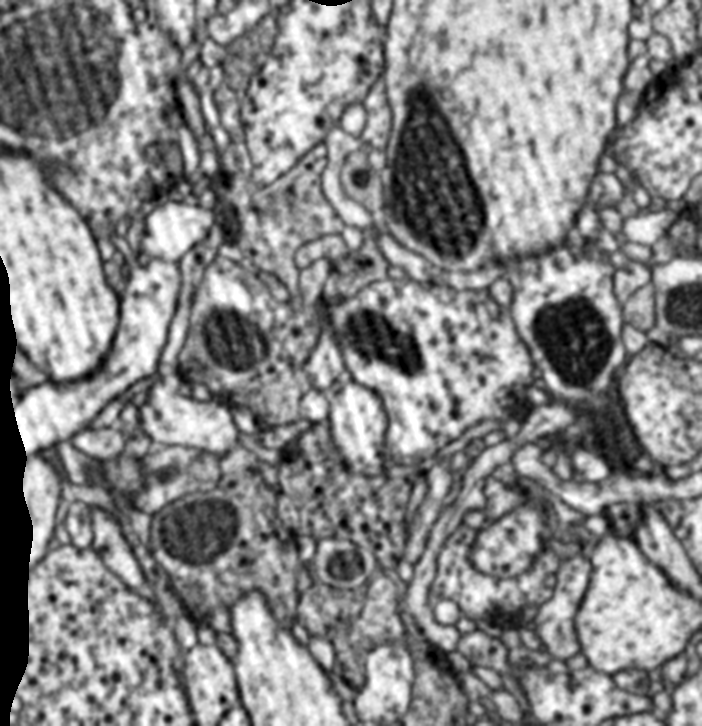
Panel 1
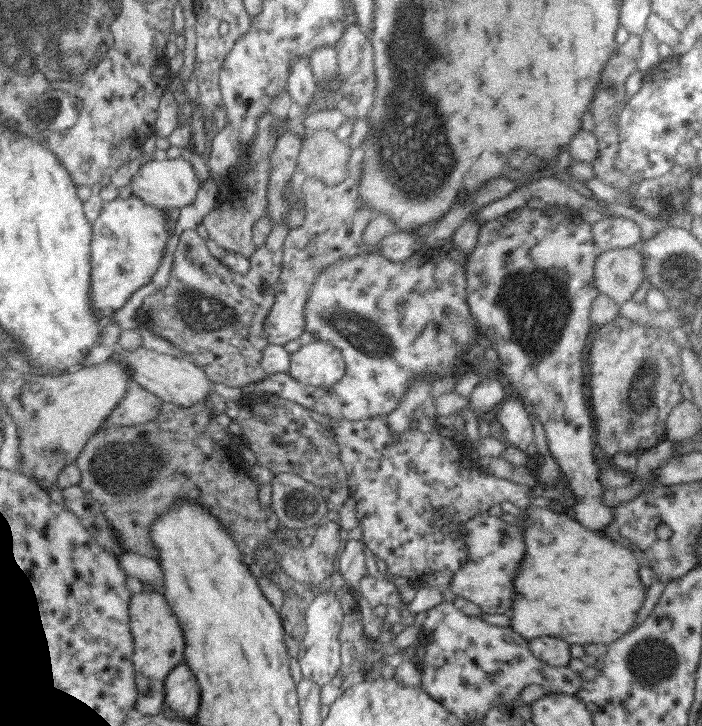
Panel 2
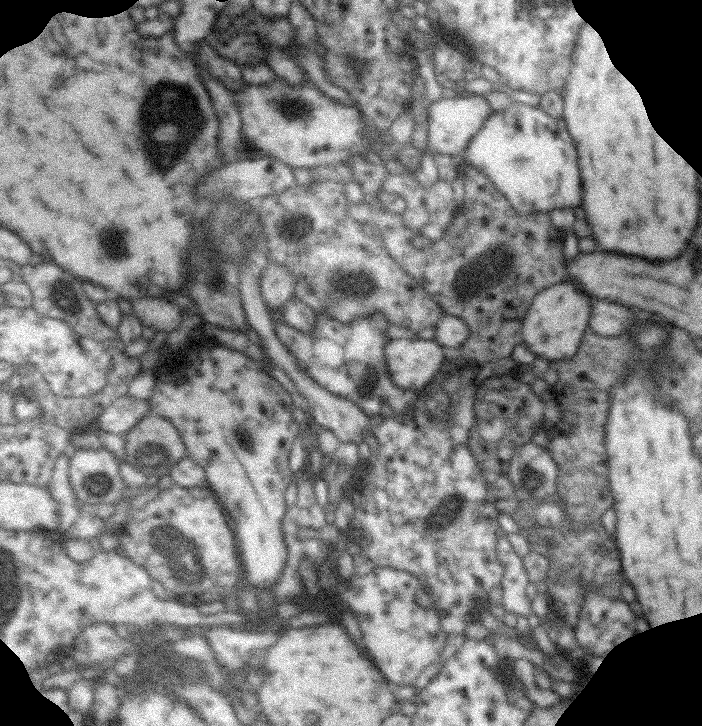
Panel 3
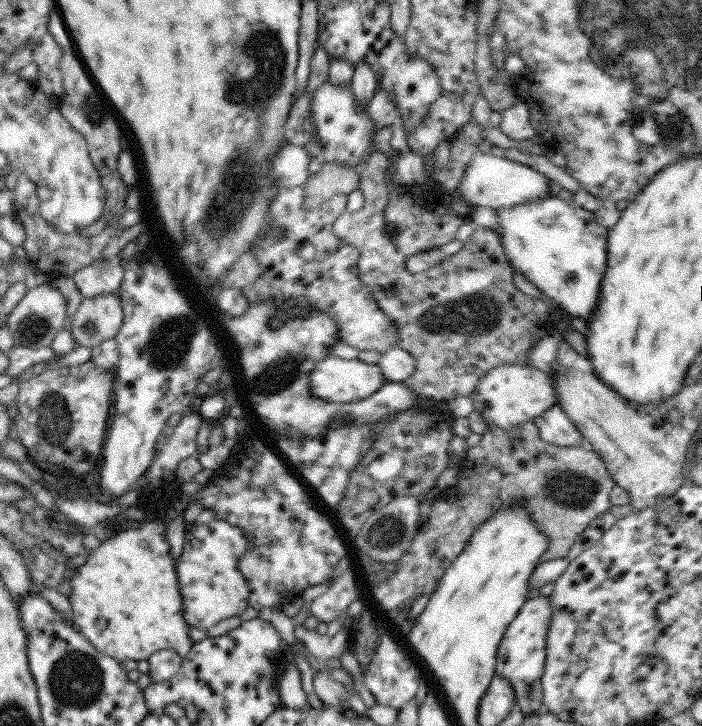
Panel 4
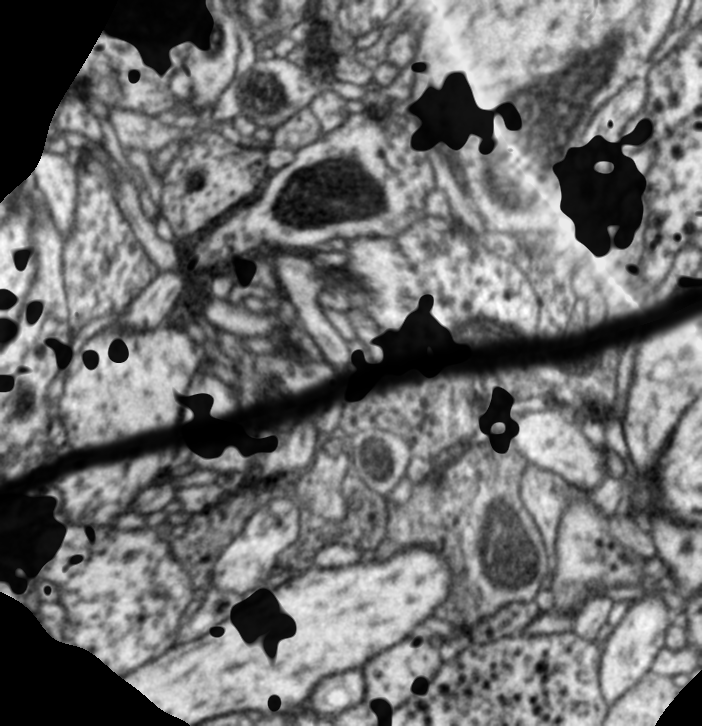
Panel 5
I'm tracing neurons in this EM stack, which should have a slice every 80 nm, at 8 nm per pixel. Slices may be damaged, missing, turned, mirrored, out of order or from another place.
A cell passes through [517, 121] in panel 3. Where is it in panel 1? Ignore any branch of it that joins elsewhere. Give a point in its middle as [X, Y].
[52, 413]

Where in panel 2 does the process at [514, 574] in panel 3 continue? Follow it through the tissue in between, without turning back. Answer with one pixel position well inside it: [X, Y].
[378, 593]

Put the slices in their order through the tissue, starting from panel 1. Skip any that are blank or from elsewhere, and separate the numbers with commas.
1, 5, 2, 4, 3

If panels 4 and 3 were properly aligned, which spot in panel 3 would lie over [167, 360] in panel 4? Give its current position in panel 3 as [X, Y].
[252, 451]

